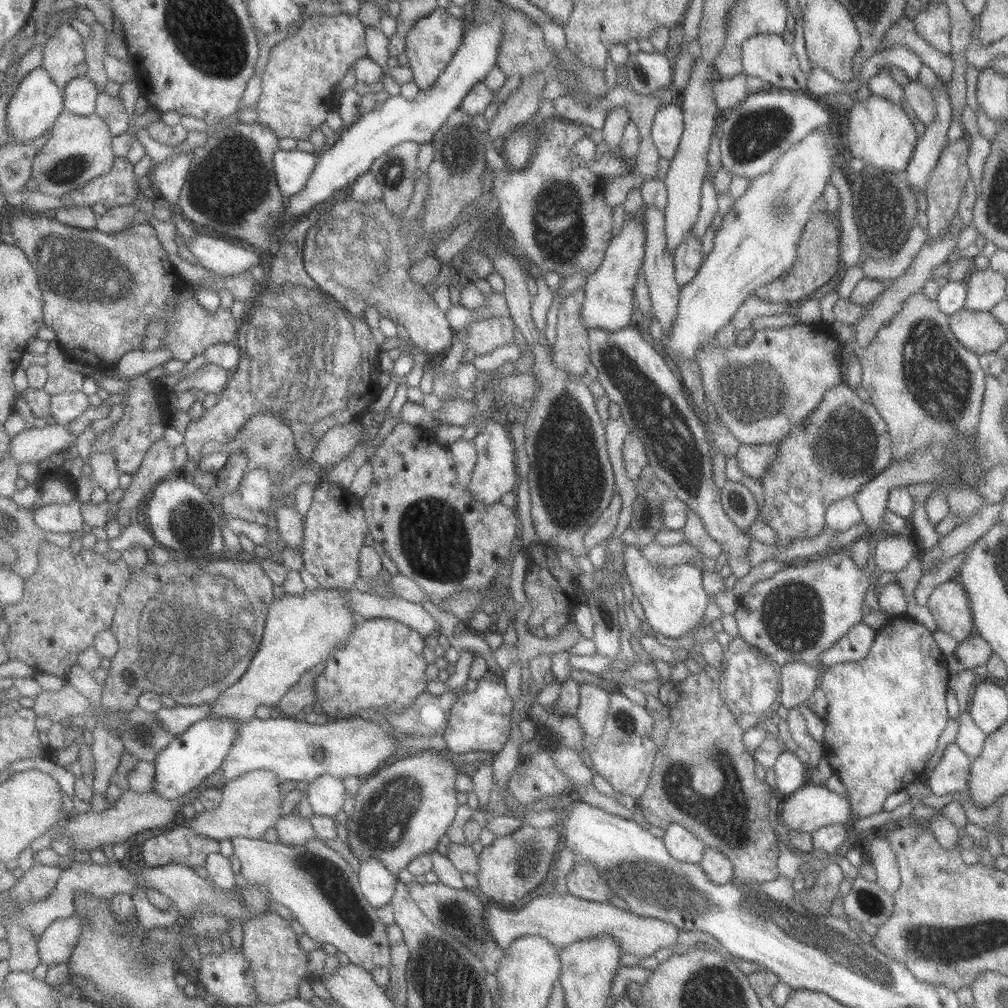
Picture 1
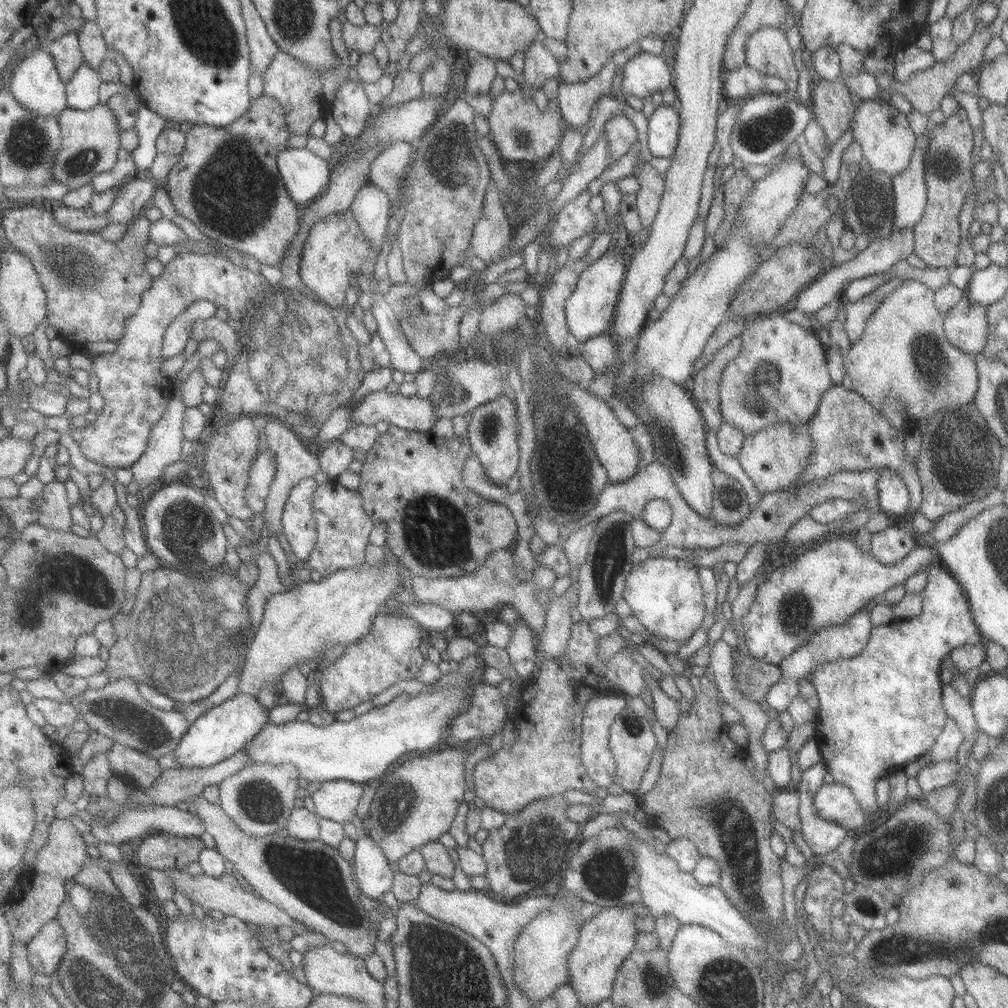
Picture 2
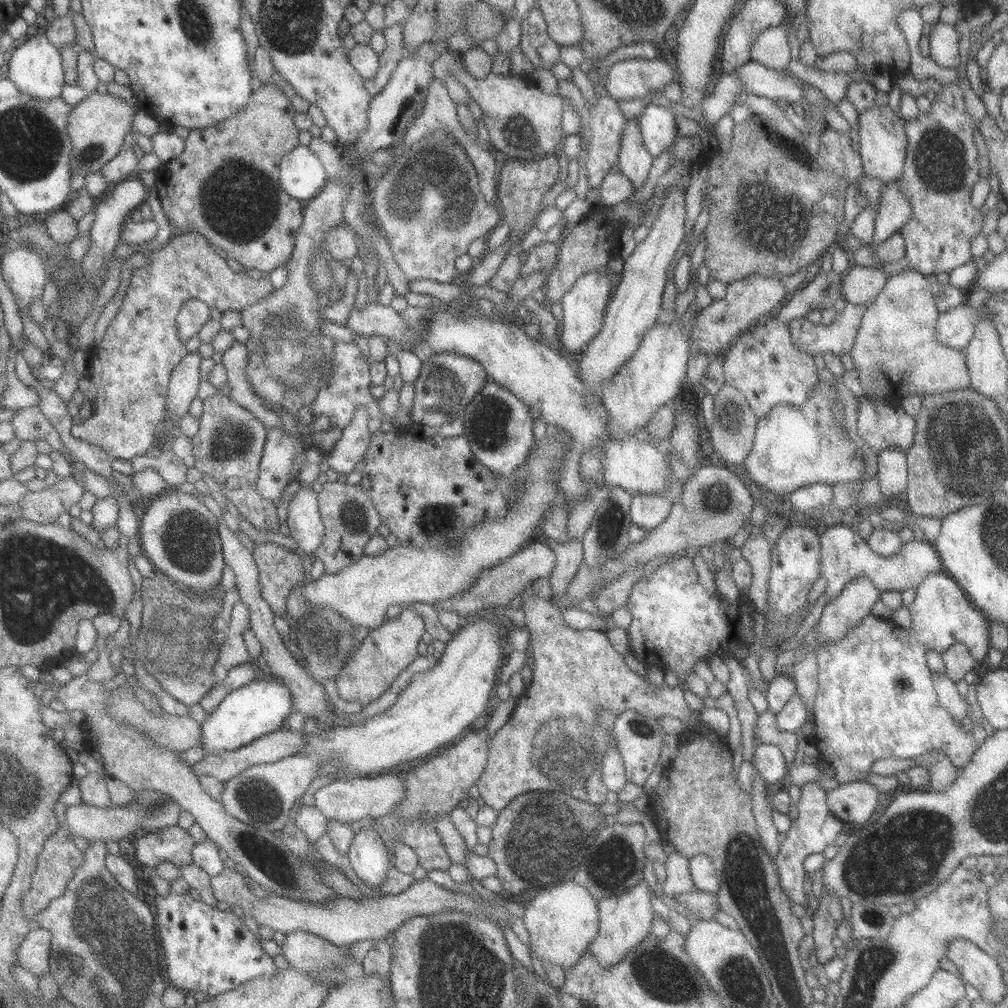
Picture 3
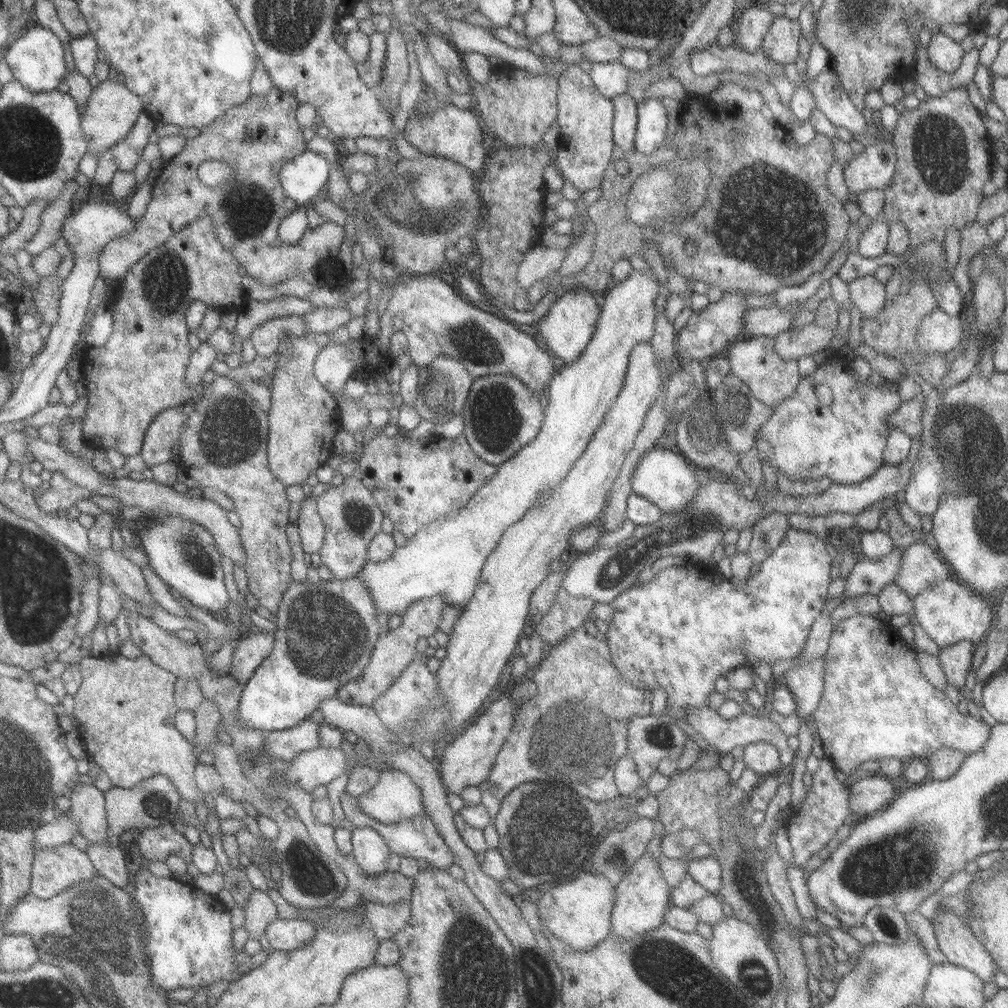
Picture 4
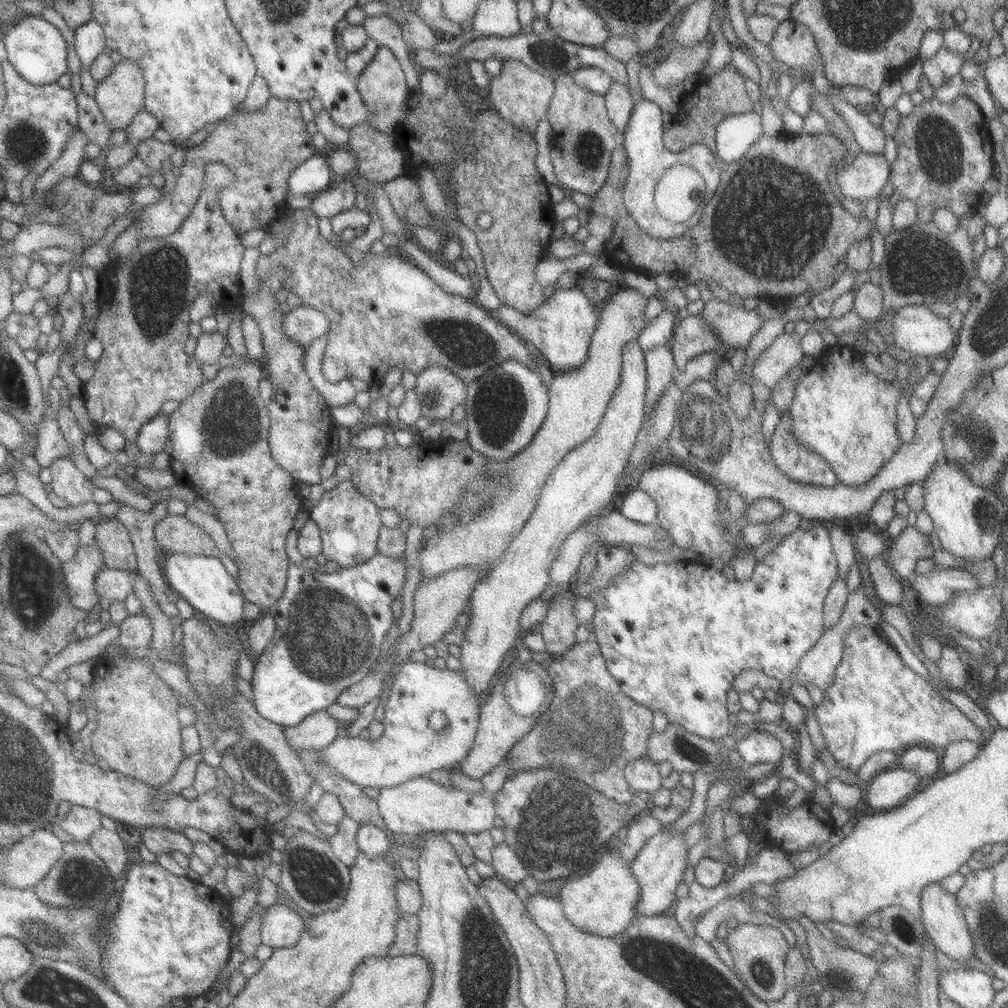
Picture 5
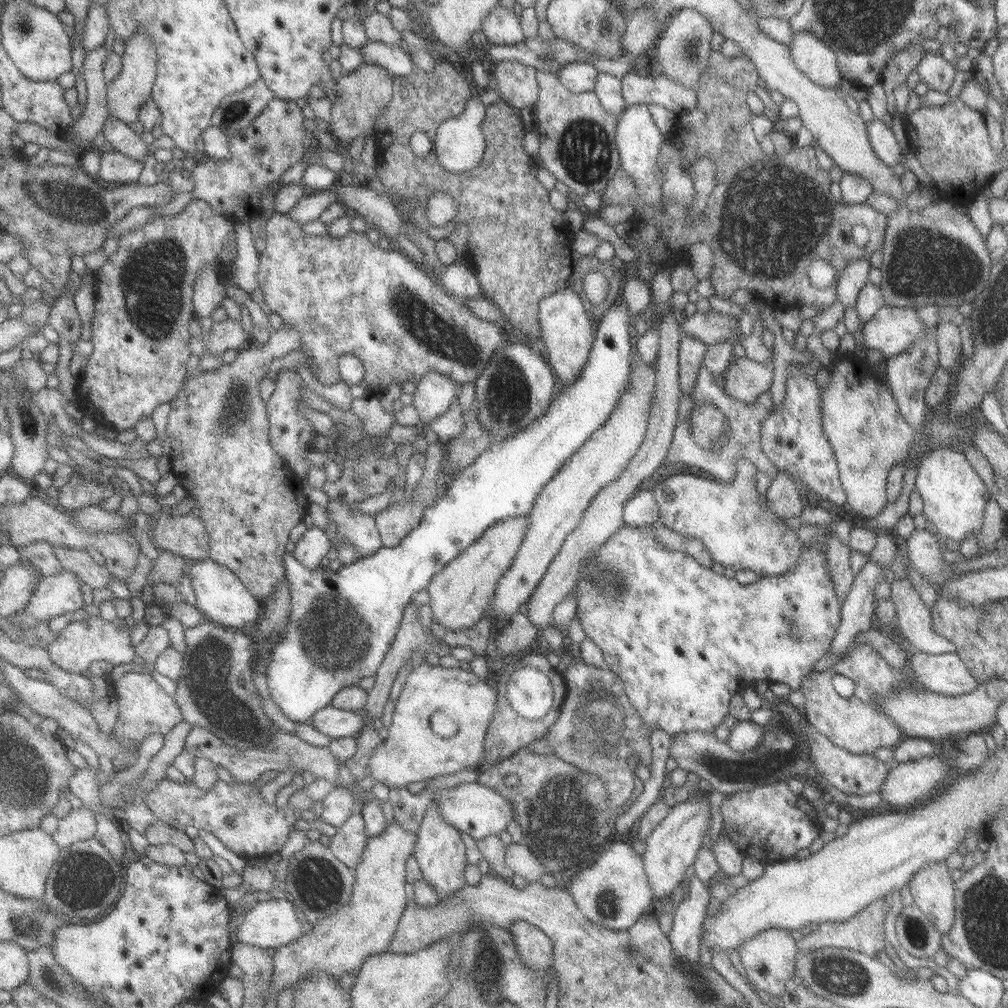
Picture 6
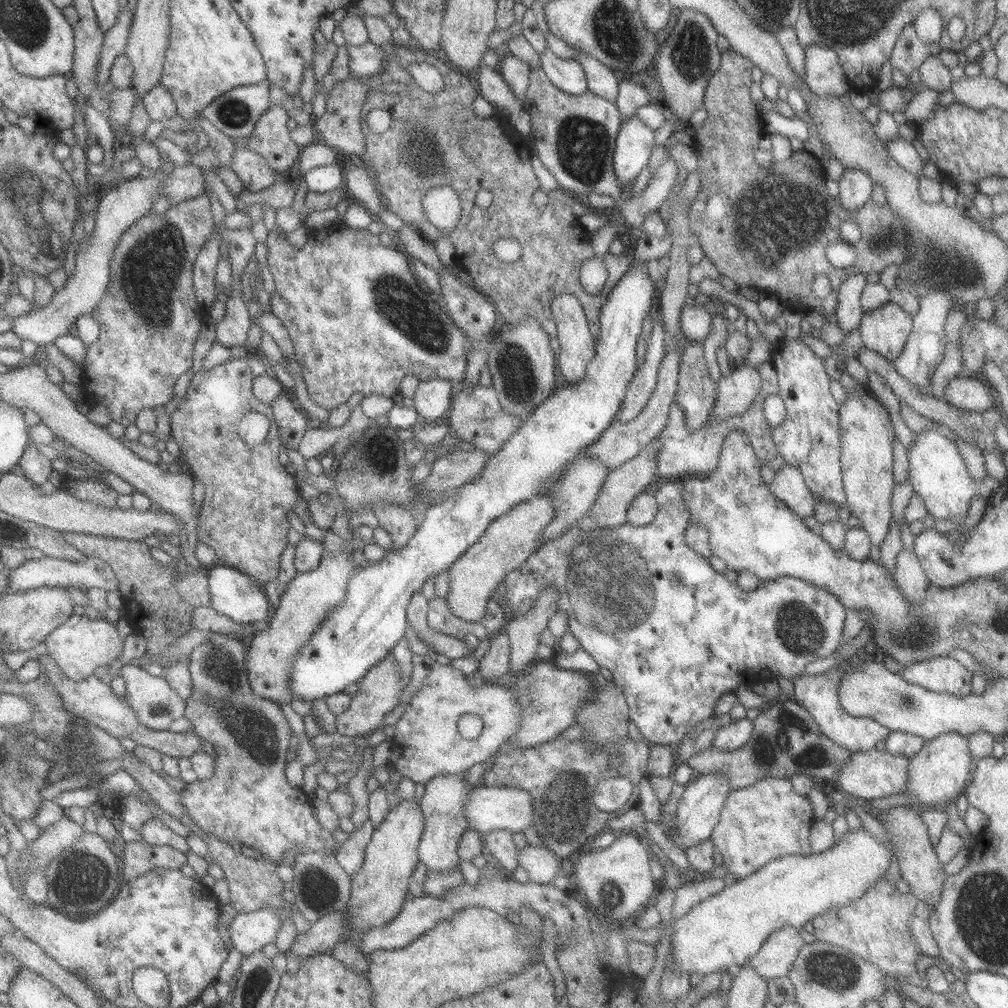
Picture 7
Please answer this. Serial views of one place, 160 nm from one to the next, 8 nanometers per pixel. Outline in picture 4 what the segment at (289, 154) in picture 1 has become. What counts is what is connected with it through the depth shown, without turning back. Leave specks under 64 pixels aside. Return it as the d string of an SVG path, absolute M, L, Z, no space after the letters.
M309 150L305 151L297 158L283 165L281 179L286 195L291 200L294 200L299 208L310 206L316 200L317 192L321 192L327 186L327 181L331 174L330 170L329 160L324 158L324 156L319 156Z

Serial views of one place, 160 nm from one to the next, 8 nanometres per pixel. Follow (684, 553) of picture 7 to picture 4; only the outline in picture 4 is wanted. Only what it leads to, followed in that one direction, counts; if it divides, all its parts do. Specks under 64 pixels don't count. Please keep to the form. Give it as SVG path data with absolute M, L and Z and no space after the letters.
M789 529L783 535L781 542L767 555L767 558L758 566L759 570L752 577L748 577L742 583L743 586L736 589L731 580L726 579L719 572L711 568L707 570L697 570L687 568L687 566L670 566L660 569L654 573L653 577L641 585L632 584L627 590L620 592L612 601L613 616L609 621L606 632L606 641L610 650L612 663L619 670L620 675L627 679L634 687L643 691L639 686L645 686L651 690L661 687L665 690L667 715L674 721L676 719L685 720L685 714L689 710L701 710L706 706L706 696L715 691L713 688L714 680L717 676L724 677L728 672L737 667L749 667L755 660L762 660L764 664L771 666L775 661L787 660L793 658L805 644L809 629L813 621L820 615L824 602L826 600L826 590L829 584L829 572L831 572L831 558L825 549L824 540L817 538L809 532Z

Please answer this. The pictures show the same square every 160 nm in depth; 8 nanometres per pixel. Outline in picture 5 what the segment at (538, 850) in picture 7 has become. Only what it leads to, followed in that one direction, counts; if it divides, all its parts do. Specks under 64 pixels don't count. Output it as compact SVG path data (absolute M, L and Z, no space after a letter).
M505 842L501 845L496 845L493 850L493 864L495 877L501 878L505 883L513 885L525 880L529 873L525 864L521 862L521 858L517 856L515 850Z

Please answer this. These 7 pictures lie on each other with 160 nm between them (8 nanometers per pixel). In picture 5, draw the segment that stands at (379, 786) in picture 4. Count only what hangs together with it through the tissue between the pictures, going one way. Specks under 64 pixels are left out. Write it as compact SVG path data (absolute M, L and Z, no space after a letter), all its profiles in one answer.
M428 777L413 778L405 784L399 784L395 788L383 788L376 792L377 805L381 816L383 817L386 829L397 835L408 834L411 836L422 835L427 832L439 833L461 833L466 834L479 834L489 831L495 826L495 818L497 818L497 804L496 800L491 800L491 796L483 792L481 794L472 794L451 788L443 788L441 784L433 782Z

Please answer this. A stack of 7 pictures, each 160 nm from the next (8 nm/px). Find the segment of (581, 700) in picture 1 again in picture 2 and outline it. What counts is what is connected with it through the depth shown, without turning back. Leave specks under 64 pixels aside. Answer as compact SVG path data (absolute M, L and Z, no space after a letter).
M595 695L586 702L582 714L582 736L581 736L581 760L582 766L586 770L587 777L591 779L591 783L595 783L595 787L607 789L613 784L613 776L615 776L615 761L609 753L608 736L609 730L614 719L619 712L625 707L623 697L613 695Z

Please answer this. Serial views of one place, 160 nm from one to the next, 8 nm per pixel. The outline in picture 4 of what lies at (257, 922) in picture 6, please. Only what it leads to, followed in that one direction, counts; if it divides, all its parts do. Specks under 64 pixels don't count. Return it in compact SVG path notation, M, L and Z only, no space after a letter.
M275 919L266 930L266 936L275 951L293 952L314 940L317 928L313 922L297 919Z

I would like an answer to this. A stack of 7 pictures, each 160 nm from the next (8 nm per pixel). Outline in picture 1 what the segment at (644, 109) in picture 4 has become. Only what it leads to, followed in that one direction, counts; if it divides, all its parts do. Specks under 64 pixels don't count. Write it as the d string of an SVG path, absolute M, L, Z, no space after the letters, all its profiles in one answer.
M676 100L666 105L661 104L655 111L650 128L653 146L661 158L669 160L674 155L682 128L682 112Z

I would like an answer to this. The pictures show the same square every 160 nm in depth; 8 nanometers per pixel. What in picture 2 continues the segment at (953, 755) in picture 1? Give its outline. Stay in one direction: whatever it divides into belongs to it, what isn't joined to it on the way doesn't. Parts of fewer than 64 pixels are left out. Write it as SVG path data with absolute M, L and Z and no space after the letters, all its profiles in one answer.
M956 760L923 764L916 776L922 796L937 791L951 783L958 783L958 764Z

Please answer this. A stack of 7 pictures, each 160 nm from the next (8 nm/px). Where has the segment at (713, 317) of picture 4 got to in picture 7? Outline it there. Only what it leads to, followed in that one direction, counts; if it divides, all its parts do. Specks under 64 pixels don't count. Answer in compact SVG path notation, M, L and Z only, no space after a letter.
M687 342L680 354L689 354L689 364L678 363L674 403L682 410L686 427L695 430L708 420L714 404L716 382L709 379L700 343Z

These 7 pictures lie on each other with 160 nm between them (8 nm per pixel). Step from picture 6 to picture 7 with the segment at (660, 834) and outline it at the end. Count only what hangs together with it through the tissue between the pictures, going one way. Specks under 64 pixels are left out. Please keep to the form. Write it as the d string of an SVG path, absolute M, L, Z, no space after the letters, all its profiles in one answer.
M701 775L699 778L692 778L690 782L684 786L683 793L677 809L674 812L674 819L671 826L665 829L665 835L671 839L671 842L685 852L688 846L695 846L709 838L712 828L718 821L720 810L723 808L723 802L727 800L727 794L731 789L727 785L727 781L721 775Z

